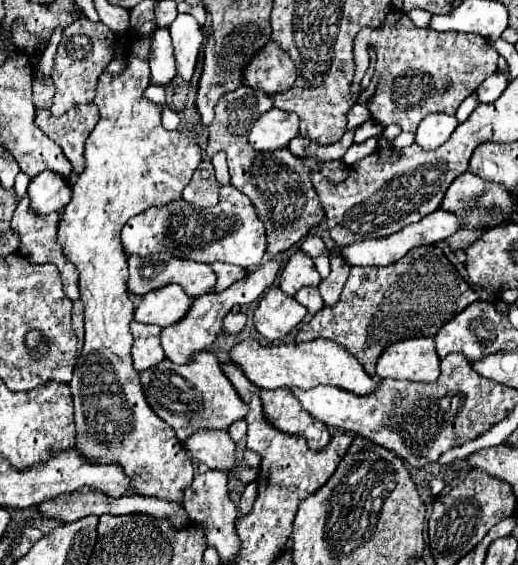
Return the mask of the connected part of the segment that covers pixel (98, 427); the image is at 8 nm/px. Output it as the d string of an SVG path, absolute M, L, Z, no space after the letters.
M130 35L128 47L128 67L122 75L102 75L98 79L94 103L100 109L100 121L94 131L86 139L86 167L76 177L72 185L72 199L64 209L64 215L58 225L58 241L68 261L72 261L80 273L80 301L84 303L84 325L86 339L82 353L74 367L74 377L70 381L72 397L74 397L74 421L76 421L76 449L90 463L118 463L126 477L130 479L130 491L156 497L164 501L172 501L182 505L184 491L192 485L192 465L190 457L184 453L184 445L178 441L172 427L156 417L156 413L148 407L144 397L140 377L134 371L130 347L132 333L130 321L134 315L134 305L128 297L128 267L126 255L120 245L120 231L126 221L150 207L164 207L170 201L182 197L182 189L190 183L192 173L202 161L200 147L196 139L186 133L166 131L160 123L160 105L142 97L142 91L150 83L148 69L148 53L150 53L150 37L146 35L142 41L136 41Z

